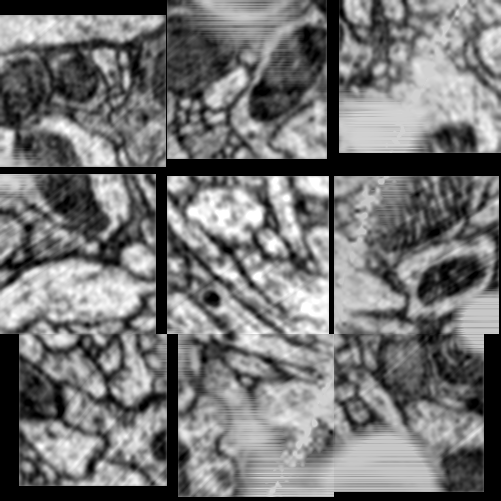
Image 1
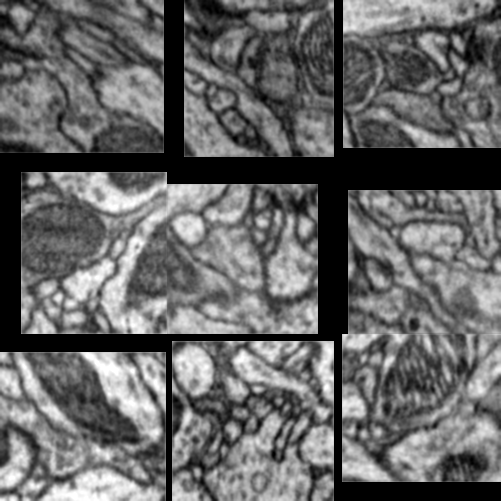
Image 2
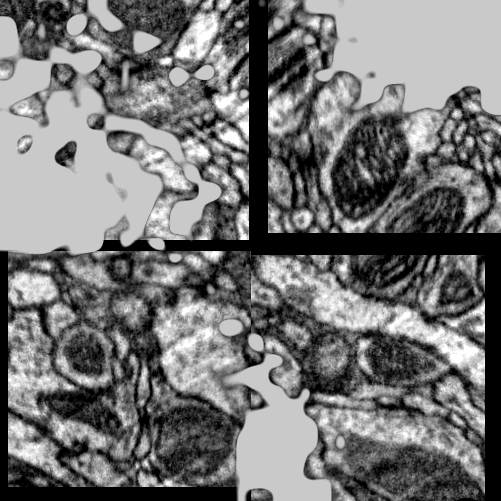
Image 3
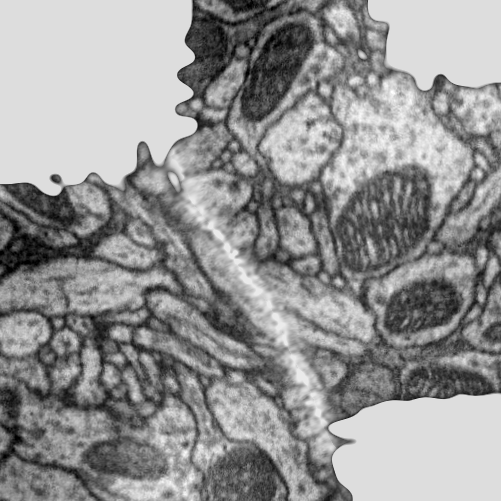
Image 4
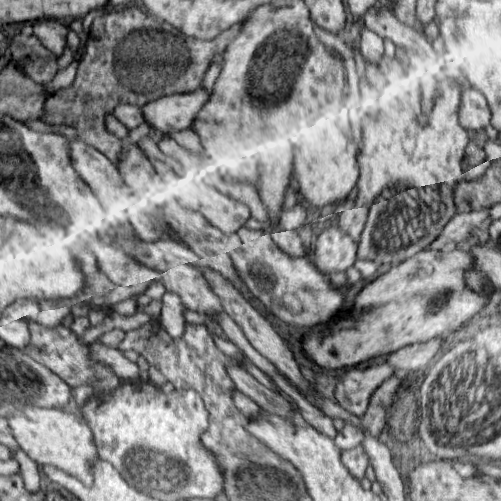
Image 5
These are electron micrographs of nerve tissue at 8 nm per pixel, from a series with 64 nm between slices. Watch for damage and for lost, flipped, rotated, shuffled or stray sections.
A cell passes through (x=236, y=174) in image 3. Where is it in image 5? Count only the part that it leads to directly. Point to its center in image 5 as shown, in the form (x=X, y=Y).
(x=334, y=252)

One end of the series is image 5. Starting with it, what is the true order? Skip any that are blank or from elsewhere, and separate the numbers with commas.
5, 2, 1, 4, 3

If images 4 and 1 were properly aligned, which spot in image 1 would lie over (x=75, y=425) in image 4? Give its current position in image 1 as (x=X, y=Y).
(x=133, y=419)

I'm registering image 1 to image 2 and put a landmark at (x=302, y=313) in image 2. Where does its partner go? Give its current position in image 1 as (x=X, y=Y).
(x=144, y=417)

